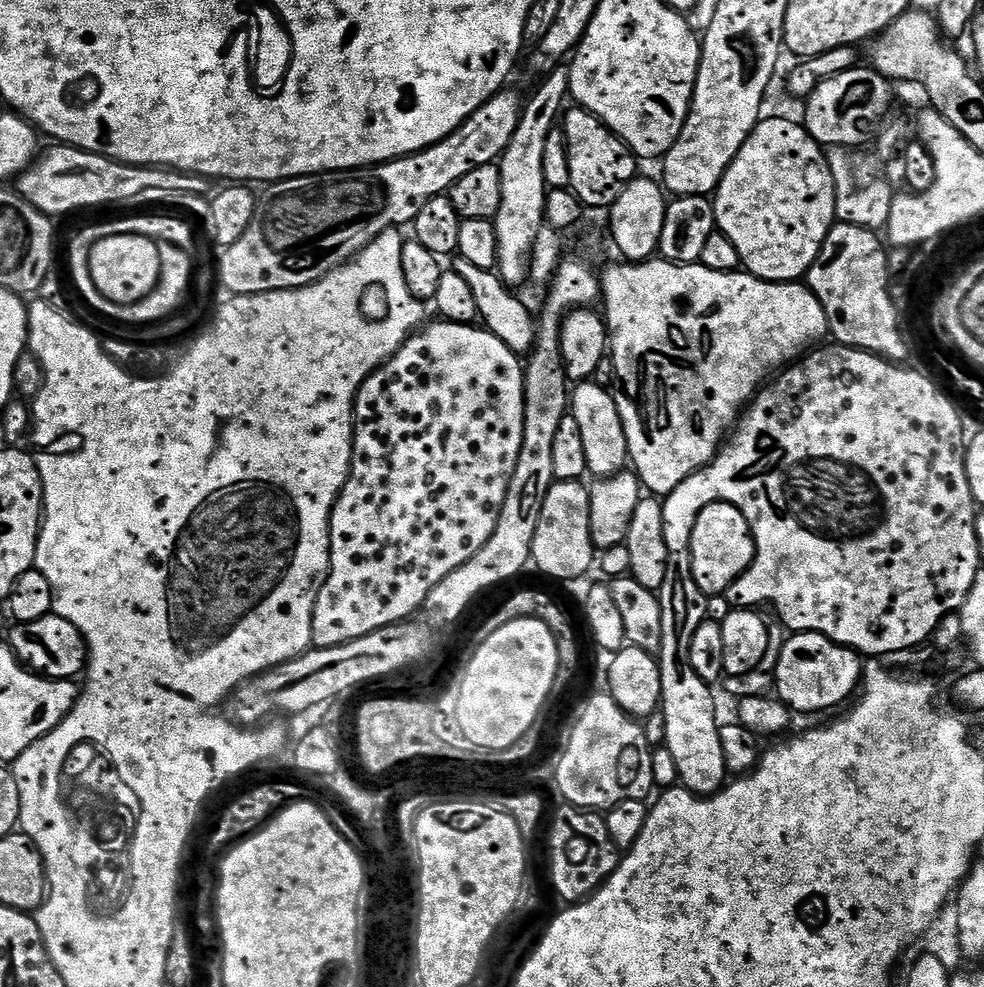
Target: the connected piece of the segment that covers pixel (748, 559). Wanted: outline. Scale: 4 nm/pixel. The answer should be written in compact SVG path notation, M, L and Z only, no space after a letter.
M711 503L699 512L691 532L691 566L695 584L706 598L724 595L752 566L756 543L748 519L730 503Z

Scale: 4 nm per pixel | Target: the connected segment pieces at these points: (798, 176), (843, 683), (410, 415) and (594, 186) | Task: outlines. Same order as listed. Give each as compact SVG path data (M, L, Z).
M761 119L716 188L714 207L717 229L734 242L743 271L772 284L803 281L818 258L832 225L837 223L834 175L825 149L805 130L803 123Z
M797 632L782 646L774 692L780 703L788 705L793 713L824 712L827 708L836 708L843 700L851 701L861 684L862 656L852 648L835 644L817 632Z
M439 322L440 324L425 323L423 327L412 333L408 341L393 354L390 359L384 363L378 370L374 370L362 382L362 386L356 395L356 410L354 413L354 427L352 430L352 465L350 474L346 478L346 486L338 494L338 498L332 507L332 517L330 518L330 570L318 598L314 602L314 618L312 619L312 643L318 648L333 648L346 642L354 642L366 634L374 634L374 630L389 628L392 624L398 624L407 621L417 611L423 609L427 601L427 595L430 594L434 586L438 585L442 579L446 578L454 570L469 562L474 554L486 546L490 541L490 536L494 534L494 528L498 524L499 514L502 512L502 502L506 502L506 490L510 486L510 478L514 474L514 466L518 466L518 454L522 451L522 430L524 429L524 364L521 357L508 349L506 342L494 338L494 334L483 326L473 326L472 324L449 324Z
M569 107L562 116L562 131L570 162L571 192L582 201L585 209L611 209L622 190L626 190L630 181L637 179L638 157L597 116L590 114L585 108Z

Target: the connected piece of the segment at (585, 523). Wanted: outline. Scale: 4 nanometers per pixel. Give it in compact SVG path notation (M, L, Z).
M556 480L542 502L542 514L534 532L531 563L552 580L576 580L594 568L590 534L590 494L579 480Z

